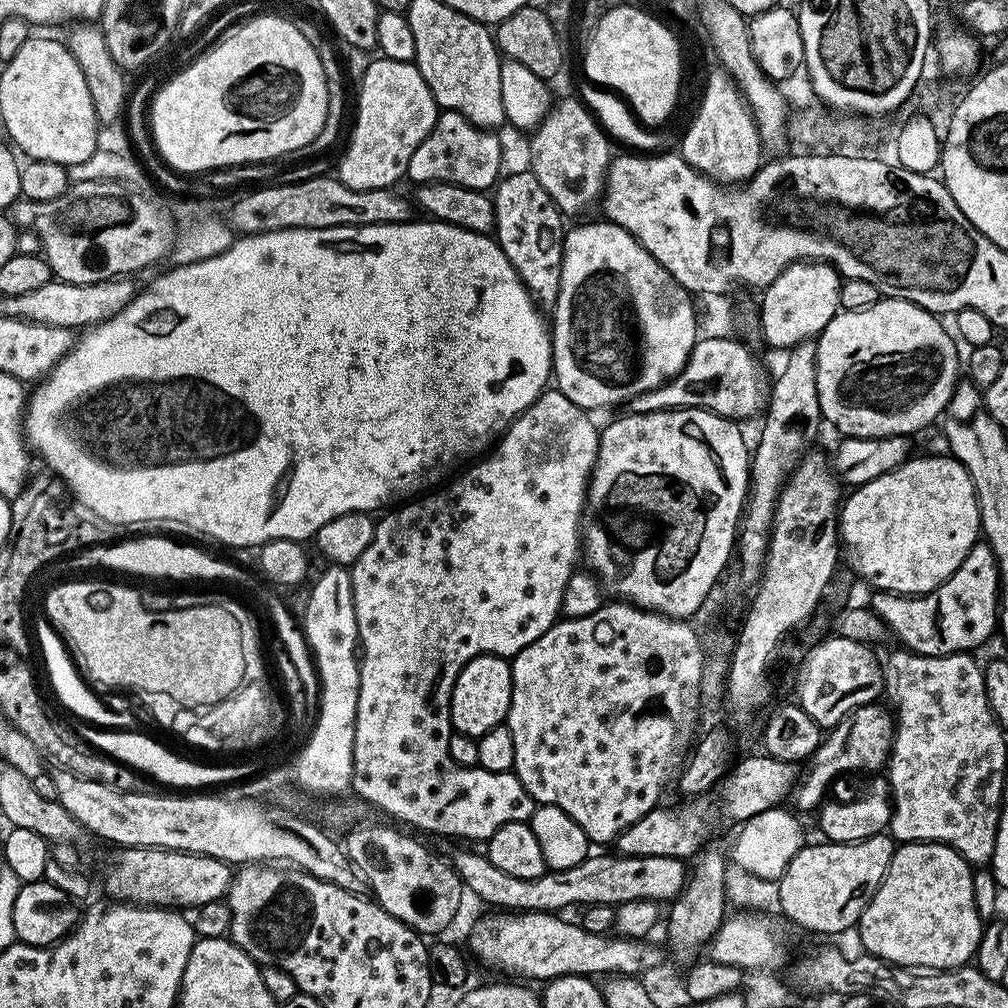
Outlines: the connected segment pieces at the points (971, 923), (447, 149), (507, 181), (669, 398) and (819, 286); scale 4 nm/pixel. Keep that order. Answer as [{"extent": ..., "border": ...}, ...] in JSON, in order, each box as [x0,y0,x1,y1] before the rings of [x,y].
[{"extent":[860,843,982,970],"border":[[[901,843],[876,893],[860,916],[860,944],[869,956],[903,968],[939,970],[962,968],[975,957],[982,921],[974,902],[973,865],[945,844]]]},{"extent":[406,110,502,190],"border":[[[444,110],[437,115],[430,134],[426,134],[418,150],[414,150],[406,176],[416,186],[450,182],[467,188],[488,190],[501,179],[501,162],[502,150],[495,131],[474,126],[460,112]]]},{"extent":[492,170,565,310],"border":[[[530,170],[505,175],[495,185],[492,205],[496,215],[494,239],[506,254],[510,266],[514,266],[514,270],[520,276],[520,281],[527,286],[532,299],[536,301],[541,309],[551,310],[555,308],[558,290],[562,286],[565,217],[550,198],[550,194],[546,194],[546,190],[542,190],[542,182],[538,182],[538,178]]]},{"extent":[630,337,770,422],"border":[[[726,337],[697,339],[684,369],[662,386],[635,396],[630,402],[631,411],[646,414],[671,408],[705,408],[733,422],[744,422],[747,416],[759,417],[769,399],[770,384],[764,381],[764,372],[755,354],[737,340]]]},{"extent":[760,261,842,349],"border":[[[800,261],[787,267],[766,289],[760,306],[760,328],[774,348],[793,349],[817,337],[840,310],[842,278],[824,261]]]}]

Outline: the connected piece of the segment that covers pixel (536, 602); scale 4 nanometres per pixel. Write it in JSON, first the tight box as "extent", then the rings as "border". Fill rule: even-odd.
{"extent":[350,390,600,842],"border":[[[545,390],[521,416],[516,417],[509,424],[491,451],[468,466],[473,468],[465,467],[459,473],[461,476],[445,492],[429,491],[411,502],[401,503],[399,507],[392,510],[397,512],[392,512],[381,520],[377,519],[372,541],[350,566],[354,590],[354,614],[360,631],[358,644],[362,649],[362,655],[359,657],[360,689],[354,730],[356,745],[352,763],[351,791],[357,792],[366,803],[373,804],[386,815],[401,820],[401,822],[396,821],[401,825],[409,824],[409,826],[404,825],[409,829],[421,828],[422,831],[433,832],[436,836],[461,836],[464,842],[487,842],[502,826],[510,822],[528,822],[532,819],[534,807],[532,795],[522,786],[515,771],[493,774],[479,766],[463,768],[452,761],[448,749],[454,731],[450,718],[450,698],[458,674],[475,656],[514,657],[523,648],[530,646],[530,642],[546,634],[546,630],[550,630],[561,615],[560,607],[566,582],[570,582],[573,572],[577,571],[579,565],[576,563],[579,560],[581,563],[582,560],[582,521],[588,499],[588,479],[592,476],[592,468],[596,465],[596,455],[600,445],[598,424],[596,428],[595,422],[588,416],[591,415],[574,402],[570,402],[566,394],[558,390]]]}

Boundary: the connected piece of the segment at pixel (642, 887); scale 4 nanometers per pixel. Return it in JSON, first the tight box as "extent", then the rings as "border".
{"extent":[450,850,686,914],"border":[[[463,850],[450,857],[450,863],[460,878],[461,885],[469,893],[472,892],[484,904],[490,904],[494,910],[507,910],[517,914],[522,912],[551,912],[563,913],[563,908],[572,908],[575,904],[589,906],[608,904],[619,906],[635,900],[655,900],[657,902],[671,902],[684,891],[686,883],[686,864],[679,856],[596,856],[590,854],[578,866],[570,866],[570,870],[545,870],[538,878],[514,878],[514,874],[506,874],[506,870],[494,866],[483,852]]]}

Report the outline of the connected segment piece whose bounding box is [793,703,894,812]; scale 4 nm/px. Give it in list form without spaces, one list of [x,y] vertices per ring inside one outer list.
[[[875,703],[864,704],[844,716],[842,722],[829,729],[819,747],[809,757],[809,768],[793,791],[795,806],[804,812],[815,811],[825,801],[828,786],[839,774],[866,771],[874,774],[878,769],[881,771],[887,765],[891,752],[893,731],[894,720],[891,713]]]

